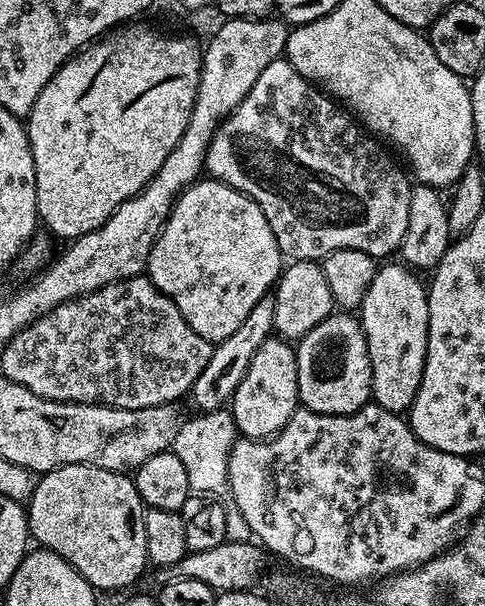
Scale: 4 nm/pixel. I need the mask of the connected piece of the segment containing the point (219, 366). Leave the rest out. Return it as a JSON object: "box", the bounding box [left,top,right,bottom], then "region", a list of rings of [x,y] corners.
{"box":[189,296,275,411],"region":[[[268,296],[260,300],[253,307],[253,312],[249,312],[249,316],[245,316],[245,324],[241,324],[241,328],[237,328],[237,332],[233,332],[233,336],[229,336],[212,349],[209,364],[205,364],[201,376],[197,376],[197,380],[189,391],[189,398],[195,401],[196,411],[222,410],[230,403],[237,384],[241,384],[241,380],[253,360],[253,352],[257,352],[257,348],[261,348],[261,344],[267,338],[272,337],[275,329],[274,307],[274,297]]]}

